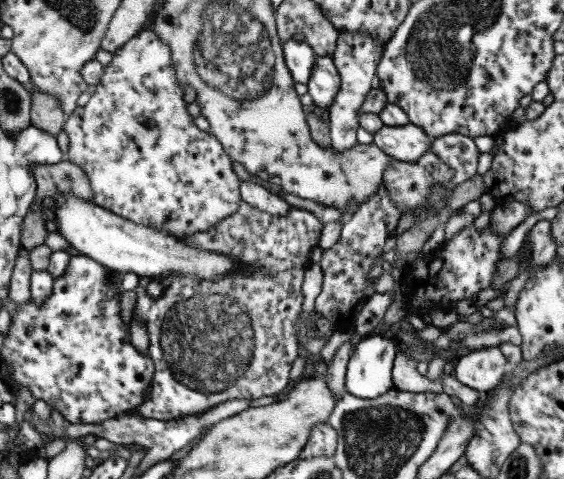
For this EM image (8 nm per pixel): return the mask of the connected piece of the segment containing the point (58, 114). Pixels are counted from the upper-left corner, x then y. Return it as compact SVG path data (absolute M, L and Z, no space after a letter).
M38 88L30 92L31 96L31 125L42 129L52 136L63 130L64 123L68 117L62 112L60 102L56 96L50 96L46 92L40 92Z

